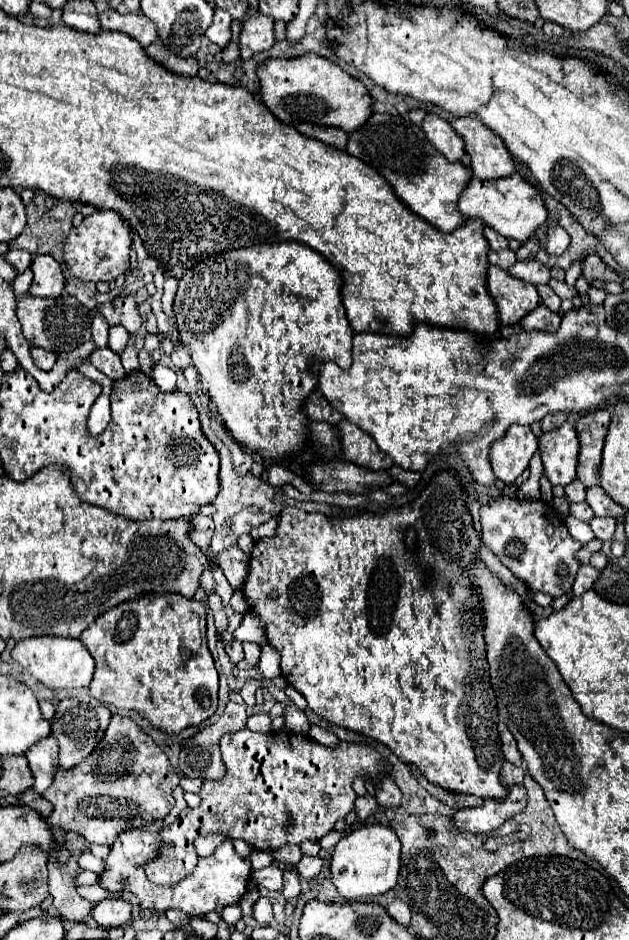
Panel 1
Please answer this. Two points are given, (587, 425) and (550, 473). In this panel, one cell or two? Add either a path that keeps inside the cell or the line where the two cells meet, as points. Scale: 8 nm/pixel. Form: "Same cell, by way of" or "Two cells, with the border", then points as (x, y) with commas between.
Two cells, with the border (574, 424), (575, 429), (577, 430), (578, 442), (580, 445), (580, 453), (578, 454), (578, 463), (576, 468), (576, 477)

